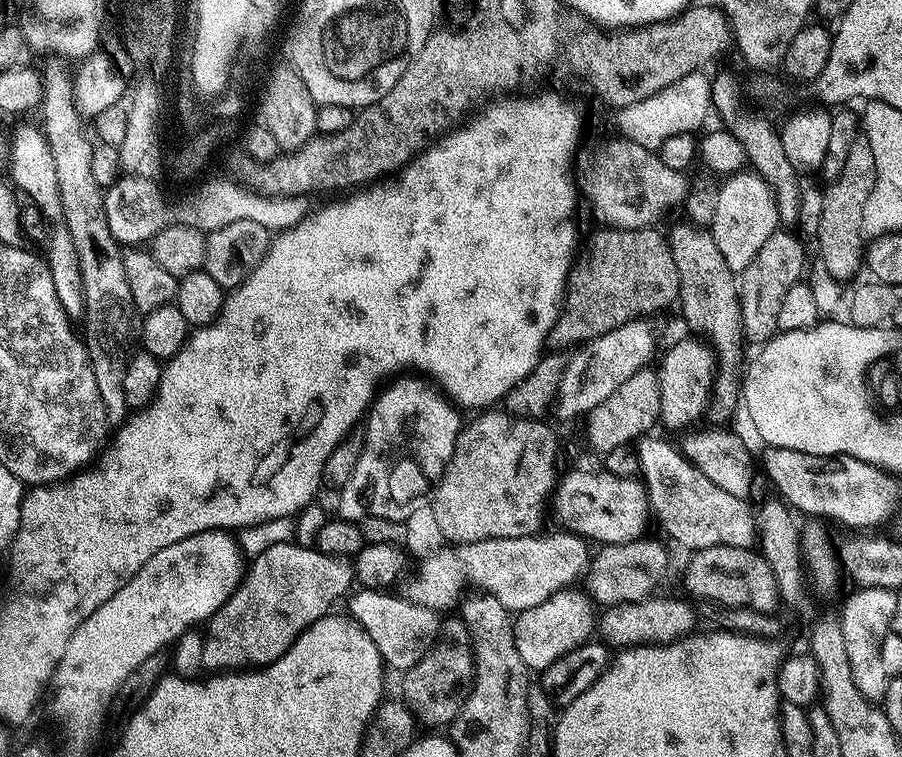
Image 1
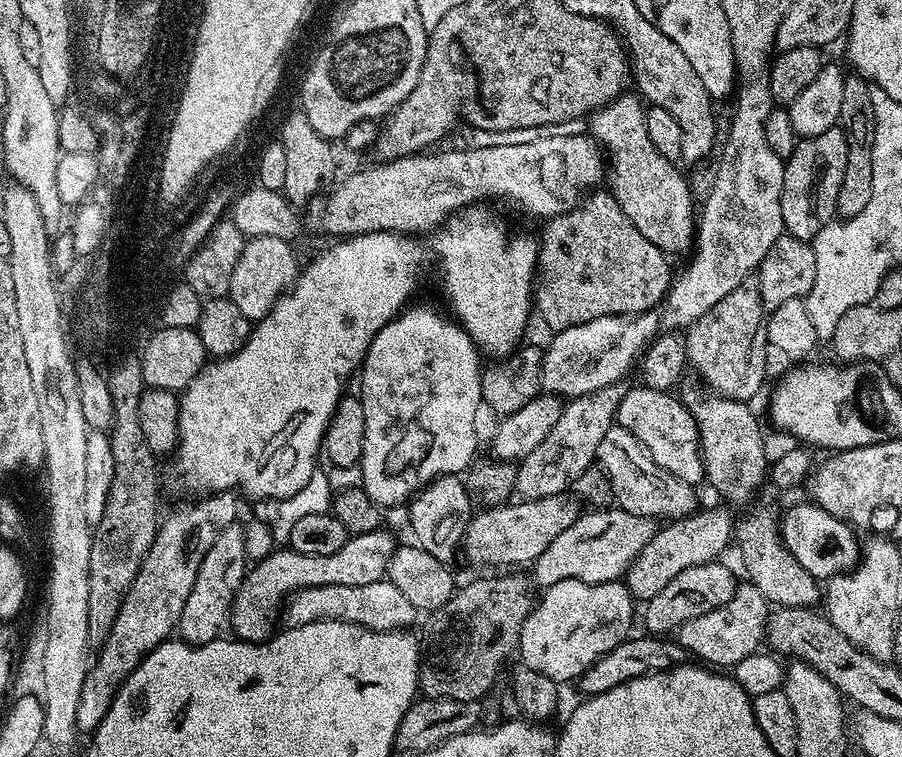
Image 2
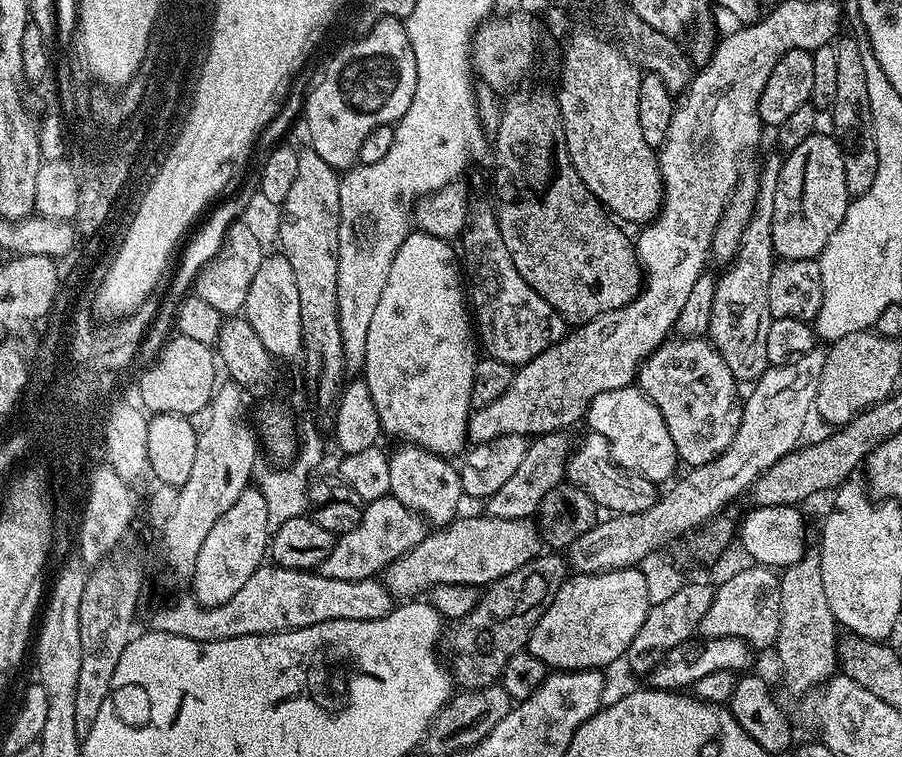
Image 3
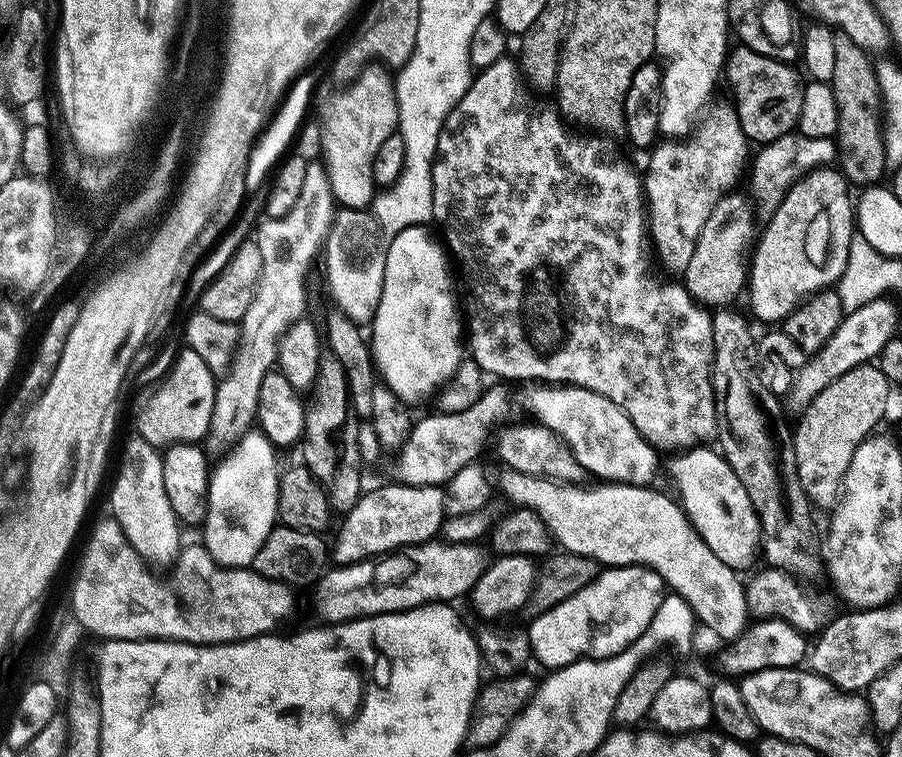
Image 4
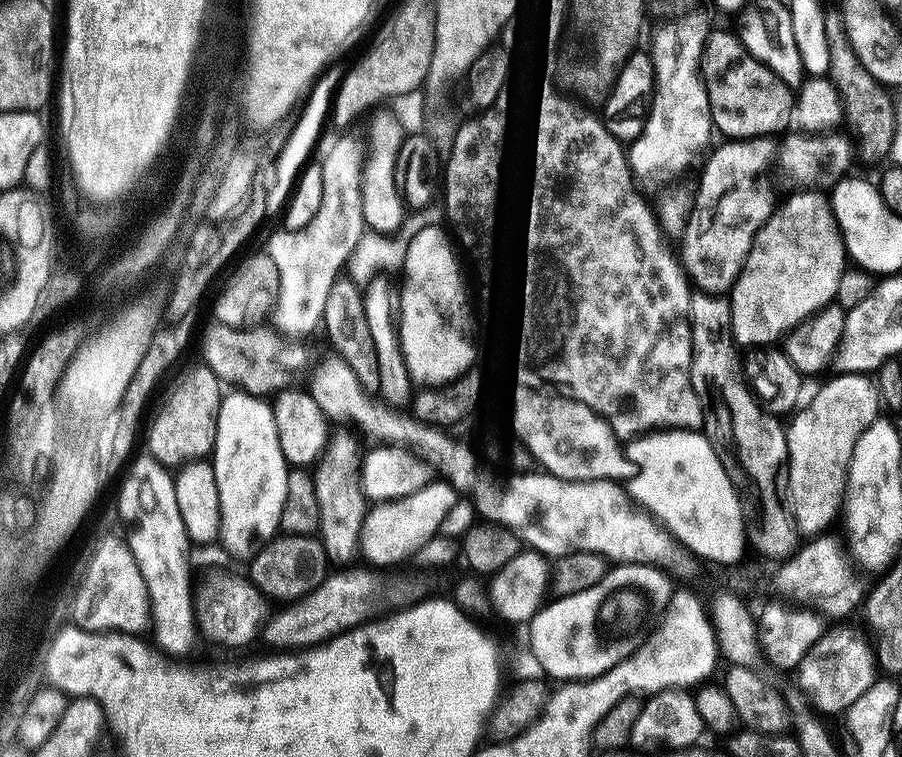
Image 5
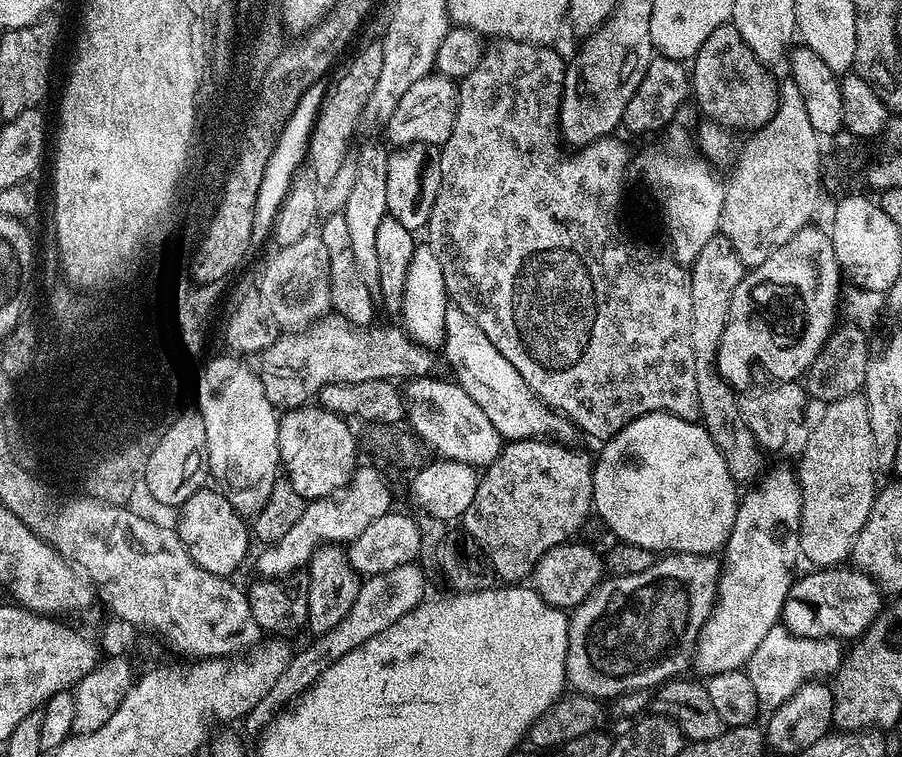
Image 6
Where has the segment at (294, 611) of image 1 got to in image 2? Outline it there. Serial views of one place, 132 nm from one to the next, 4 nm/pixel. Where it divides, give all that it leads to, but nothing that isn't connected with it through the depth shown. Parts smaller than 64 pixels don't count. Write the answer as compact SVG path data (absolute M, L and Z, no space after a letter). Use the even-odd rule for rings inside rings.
M377 530L370 534L358 534L357 536L349 535L346 546L342 546L342 550L338 550L338 554L311 556L310 554L298 554L293 552L291 548L284 546L281 547L281 552L273 550L263 560L255 561L247 569L242 586L232 603L230 628L236 631L233 632L235 639L249 640L255 644L260 643L262 640L267 640L269 636L273 635L274 627L272 628L272 623L278 620L278 613L281 611L286 598L298 591L299 588L330 586L331 584L337 584L338 586L366 586L370 582L378 582L385 579L388 563L397 550L398 541L390 533L384 531Z

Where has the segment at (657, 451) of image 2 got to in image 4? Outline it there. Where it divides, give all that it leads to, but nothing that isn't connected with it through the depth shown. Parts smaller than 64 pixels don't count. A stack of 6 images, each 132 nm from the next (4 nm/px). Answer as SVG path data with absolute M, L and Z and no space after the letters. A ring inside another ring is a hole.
M542 386L536 394L536 414L539 423L550 431L556 432L568 444L576 461L587 473L596 475L604 482L617 484L639 484L648 486L656 476L657 449L641 432L636 429L634 422L610 398L602 398L602 394L594 394L594 390L577 388L575 386Z

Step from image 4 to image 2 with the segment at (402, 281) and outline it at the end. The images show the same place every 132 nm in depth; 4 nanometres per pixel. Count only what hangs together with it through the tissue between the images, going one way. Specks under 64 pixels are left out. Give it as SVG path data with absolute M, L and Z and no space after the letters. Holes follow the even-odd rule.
M408 306L401 311L386 326L382 326L382 330L378 330L378 334L370 342L368 353L364 359L364 363L358 373L358 381L360 380L360 389L358 395L362 402L362 410L366 414L366 438L364 439L364 453L358 465L358 473L364 481L362 487L364 493L368 495L373 502L381 506L387 504L400 504L411 501L421 489L427 487L429 483L438 479L440 476L451 476L453 474L463 473L464 467L467 469L469 465L477 459L476 456L476 407L481 407L480 399L480 373L482 371L481 353L478 351L475 342L464 333L464 329L460 327L455 319L443 316L440 312L435 312L432 308L412 308Z

